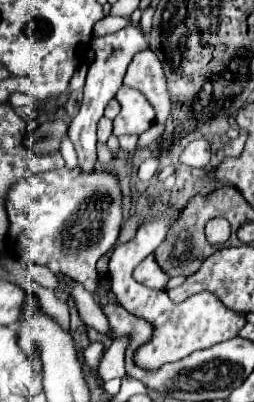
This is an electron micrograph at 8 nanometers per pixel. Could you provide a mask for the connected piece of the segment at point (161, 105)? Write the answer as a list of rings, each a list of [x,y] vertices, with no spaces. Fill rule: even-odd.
[[[144,50],[134,56],[124,76],[124,84],[138,88],[142,94],[146,94],[146,98],[156,110],[156,122],[168,122],[172,112],[172,98],[168,94],[166,74],[160,66],[160,60],[150,50]]]

